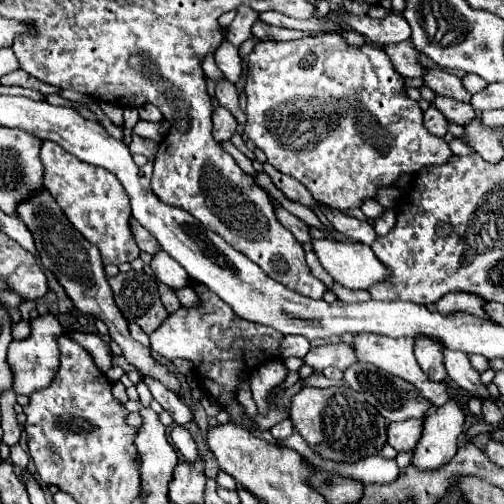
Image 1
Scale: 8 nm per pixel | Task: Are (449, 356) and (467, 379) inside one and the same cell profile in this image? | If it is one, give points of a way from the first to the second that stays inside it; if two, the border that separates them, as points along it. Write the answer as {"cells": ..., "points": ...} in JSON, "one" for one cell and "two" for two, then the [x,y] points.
{"cells":"one","points":[[458,369]]}

